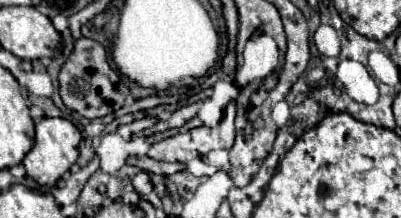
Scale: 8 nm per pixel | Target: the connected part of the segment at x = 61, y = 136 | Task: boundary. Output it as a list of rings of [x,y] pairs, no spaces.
[[[42,118],[36,122],[36,138],[32,150],[24,156],[22,164],[26,168],[26,174],[36,180],[42,186],[54,186],[56,180],[72,168],[72,164],[78,160],[78,144],[82,140],[82,134],[74,124],[66,118]]]

